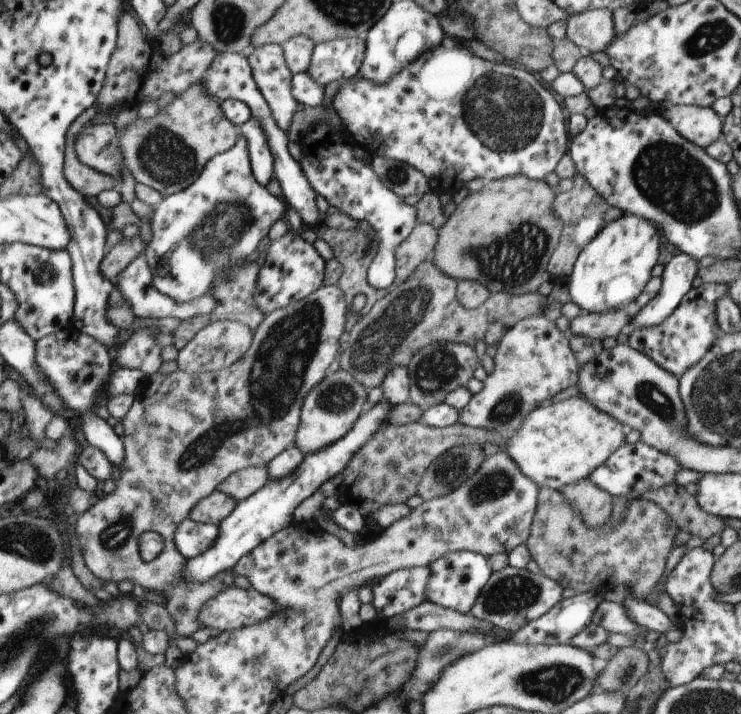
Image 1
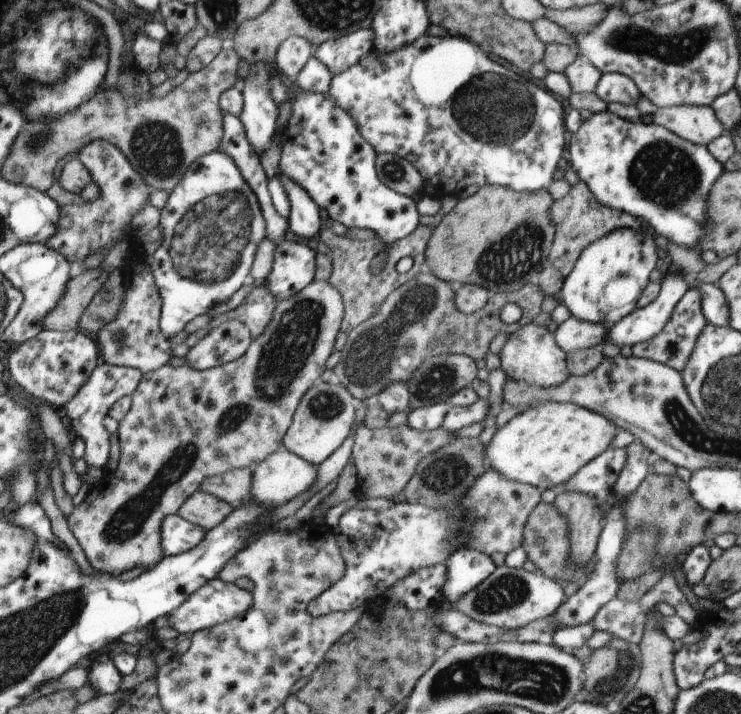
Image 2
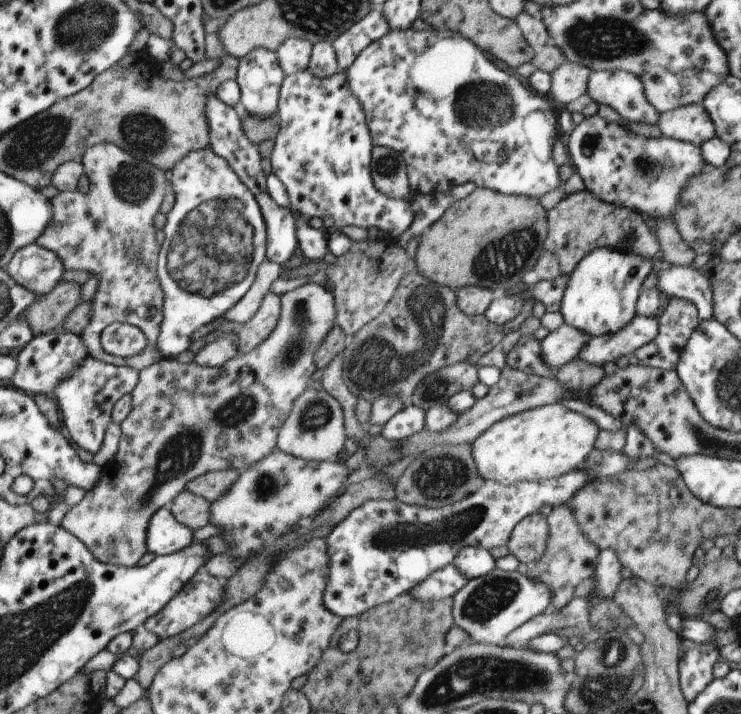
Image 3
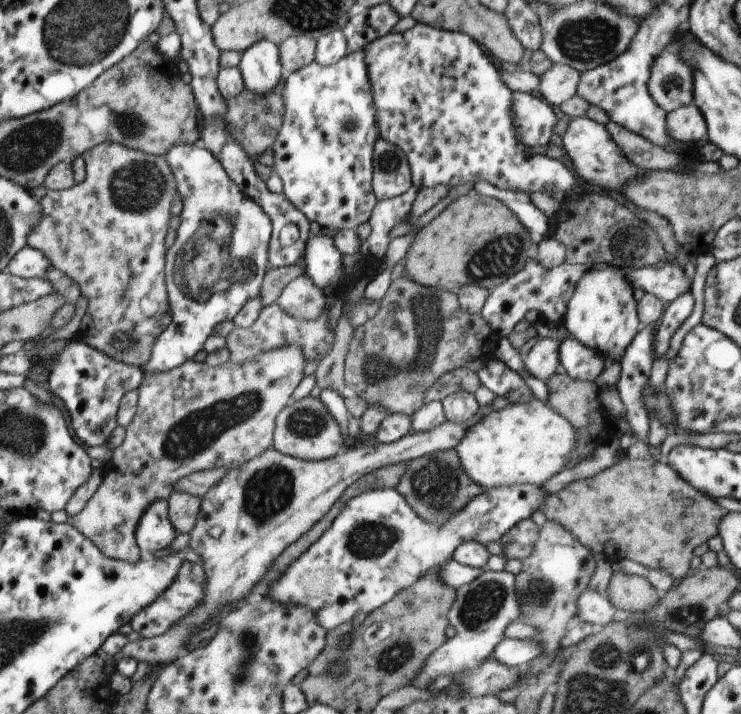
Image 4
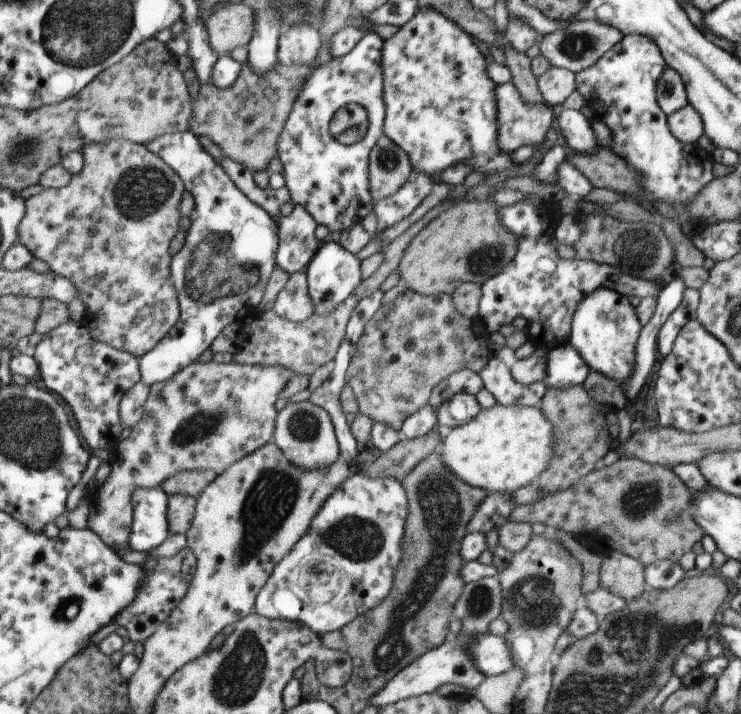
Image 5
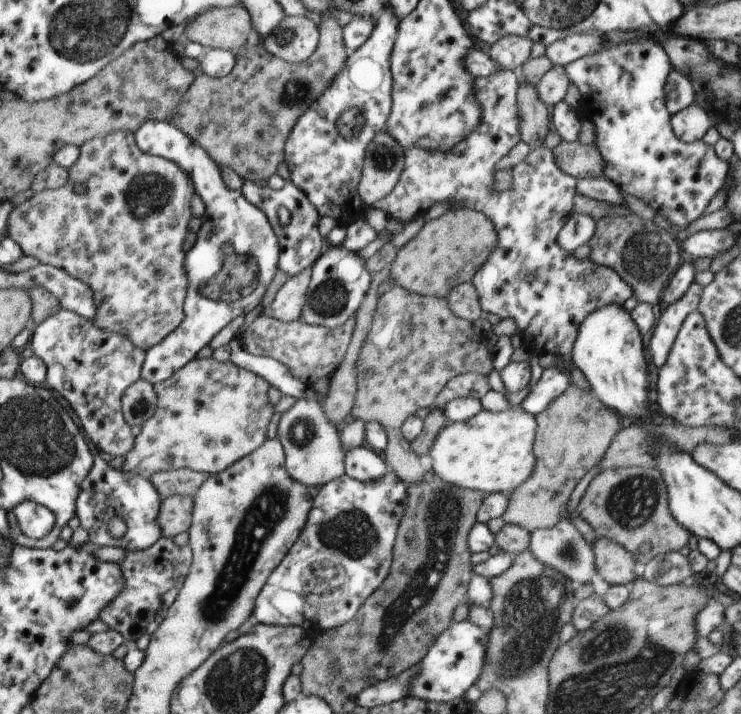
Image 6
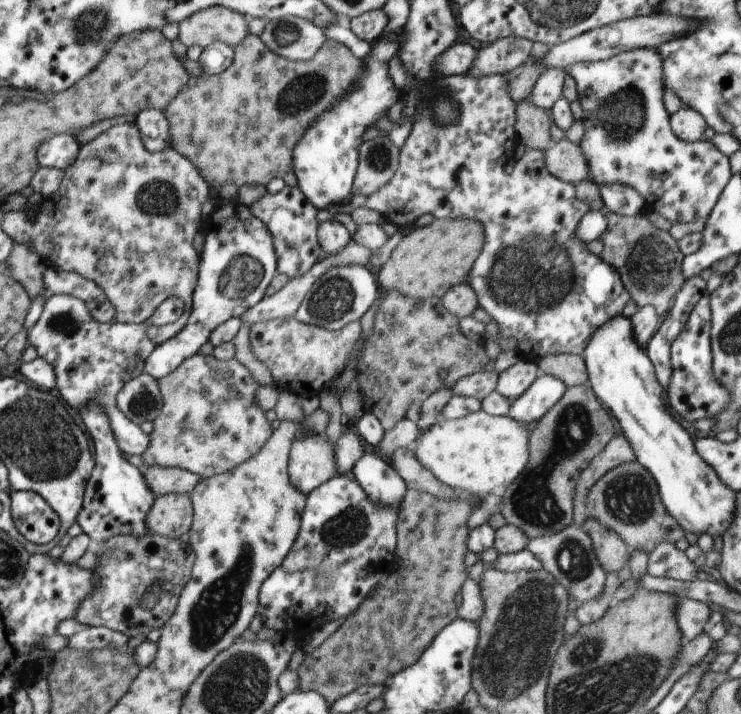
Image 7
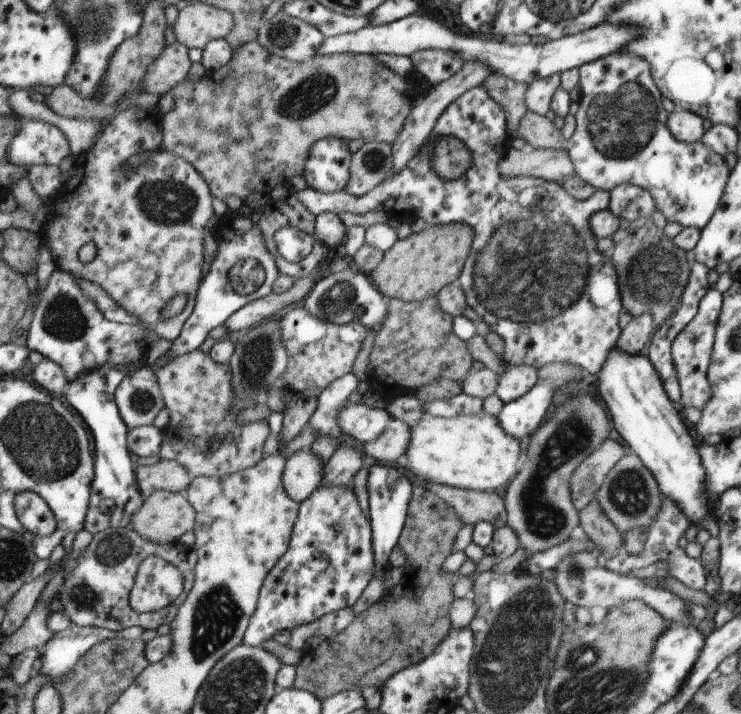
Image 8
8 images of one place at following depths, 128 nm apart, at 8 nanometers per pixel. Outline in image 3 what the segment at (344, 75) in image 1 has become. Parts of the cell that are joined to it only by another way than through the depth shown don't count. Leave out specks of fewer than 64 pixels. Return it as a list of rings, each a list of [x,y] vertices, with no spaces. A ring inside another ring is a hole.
[[[374,7],[360,22],[356,22],[344,34],[332,40],[336,62],[340,71],[345,71],[371,42],[382,38],[390,31],[380,7]]]

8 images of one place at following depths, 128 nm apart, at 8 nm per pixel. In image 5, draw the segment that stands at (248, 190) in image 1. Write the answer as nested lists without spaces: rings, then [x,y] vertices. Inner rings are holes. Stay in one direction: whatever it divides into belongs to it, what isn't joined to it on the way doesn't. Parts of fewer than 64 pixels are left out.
[[[194,132],[162,134],[147,148],[180,175],[185,190],[194,198],[186,244],[174,254],[176,258],[172,256],[180,318],[160,340],[160,346],[144,353],[139,360],[142,381],[153,388],[196,362],[228,324],[245,322],[258,314],[267,282],[276,267],[279,240],[276,222],[236,188],[219,162],[200,145]]]

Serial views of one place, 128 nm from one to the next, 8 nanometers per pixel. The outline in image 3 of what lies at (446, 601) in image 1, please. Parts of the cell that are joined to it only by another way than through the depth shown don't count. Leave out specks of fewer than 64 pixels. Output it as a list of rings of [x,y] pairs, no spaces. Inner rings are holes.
[[[466,547],[454,557],[452,564],[458,572],[462,572],[462,576],[474,580],[496,569],[495,560],[485,548]]]

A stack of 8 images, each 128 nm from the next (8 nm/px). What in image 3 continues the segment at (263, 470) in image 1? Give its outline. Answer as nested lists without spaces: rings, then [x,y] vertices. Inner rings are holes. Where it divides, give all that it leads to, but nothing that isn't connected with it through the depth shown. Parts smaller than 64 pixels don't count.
[[[234,469],[206,473],[188,482],[186,490],[213,503],[220,500],[226,490],[230,490],[230,486],[238,480],[238,476],[240,472]]]

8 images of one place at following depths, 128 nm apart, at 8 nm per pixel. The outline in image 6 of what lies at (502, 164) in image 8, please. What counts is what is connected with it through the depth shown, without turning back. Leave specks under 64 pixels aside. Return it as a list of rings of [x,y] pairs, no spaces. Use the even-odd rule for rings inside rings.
[[[562,141],[553,149],[553,154],[558,168],[575,179],[605,176],[606,160],[594,144]]]

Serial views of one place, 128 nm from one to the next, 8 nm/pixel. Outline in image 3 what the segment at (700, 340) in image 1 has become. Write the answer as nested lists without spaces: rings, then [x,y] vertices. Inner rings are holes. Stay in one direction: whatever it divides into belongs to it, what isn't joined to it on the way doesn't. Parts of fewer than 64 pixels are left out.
[[[669,298],[658,316],[659,331],[656,338],[635,350],[632,357],[638,363],[672,371],[675,370],[680,353],[688,344],[692,332],[700,324],[699,312],[690,300]]]

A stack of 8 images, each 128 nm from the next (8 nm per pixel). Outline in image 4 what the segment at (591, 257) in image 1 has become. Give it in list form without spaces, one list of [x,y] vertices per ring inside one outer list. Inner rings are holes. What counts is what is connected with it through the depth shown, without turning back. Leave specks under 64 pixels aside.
[[[594,264],[590,267],[582,280],[574,286],[572,298],[562,320],[568,336],[574,337],[596,352],[602,352],[606,360],[611,362],[621,360],[628,345],[642,327],[637,315],[634,288],[624,276],[625,269],[628,268],[612,264]]]

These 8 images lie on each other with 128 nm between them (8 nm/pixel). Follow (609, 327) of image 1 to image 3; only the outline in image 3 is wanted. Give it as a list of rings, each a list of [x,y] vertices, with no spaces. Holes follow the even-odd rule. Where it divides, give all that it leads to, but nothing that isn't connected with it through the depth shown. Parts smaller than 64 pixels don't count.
[[[564,323],[540,341],[540,358],[548,368],[559,369],[577,358],[588,339],[582,330]]]

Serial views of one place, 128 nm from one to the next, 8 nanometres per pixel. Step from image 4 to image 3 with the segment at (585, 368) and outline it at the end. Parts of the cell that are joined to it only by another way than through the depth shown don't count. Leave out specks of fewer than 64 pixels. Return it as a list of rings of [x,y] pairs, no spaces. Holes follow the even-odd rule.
[[[636,314],[628,326],[614,334],[589,337],[577,358],[586,364],[603,366],[606,362],[616,362],[622,356],[632,357],[635,350],[656,338],[659,331],[658,317],[658,314],[648,318]]]

